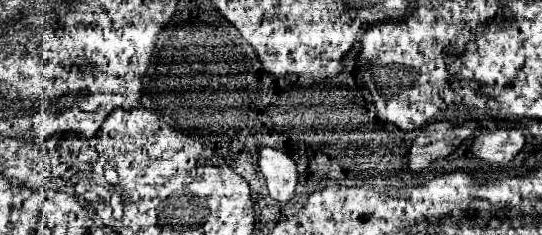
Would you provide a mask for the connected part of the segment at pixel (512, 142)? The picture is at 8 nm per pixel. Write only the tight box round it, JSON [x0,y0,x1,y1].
[472,128,524,166]

